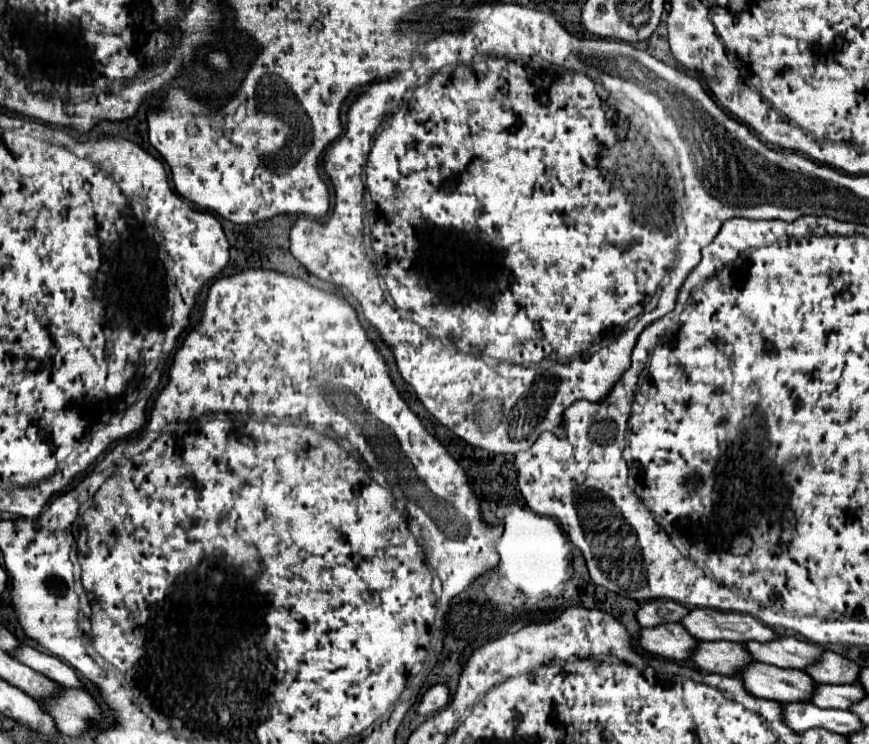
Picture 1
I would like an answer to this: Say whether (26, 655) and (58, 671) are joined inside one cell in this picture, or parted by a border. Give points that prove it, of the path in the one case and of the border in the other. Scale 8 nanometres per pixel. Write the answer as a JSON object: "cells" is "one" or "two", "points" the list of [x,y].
{"cells":"one","points":[[56,669]]}

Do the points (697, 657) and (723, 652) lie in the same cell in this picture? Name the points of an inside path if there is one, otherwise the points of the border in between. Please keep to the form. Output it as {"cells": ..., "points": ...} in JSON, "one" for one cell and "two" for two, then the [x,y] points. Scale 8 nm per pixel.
{"cells":"one","points":[[711,658]]}

